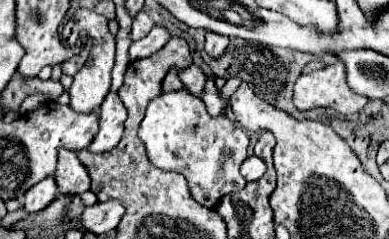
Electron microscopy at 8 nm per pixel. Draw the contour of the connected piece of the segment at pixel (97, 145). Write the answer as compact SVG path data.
M109 92L101 104L101 128L99 134L89 144L91 152L107 152L119 144L123 136L123 122L127 120L127 110L123 110L123 102L119 102L117 92Z

